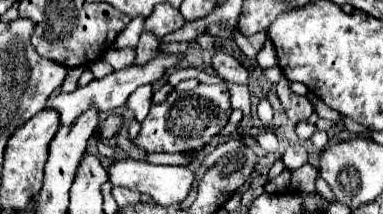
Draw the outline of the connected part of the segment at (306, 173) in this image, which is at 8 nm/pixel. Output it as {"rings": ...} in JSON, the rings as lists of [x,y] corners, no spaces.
{"rings":[[[304,164],[304,166],[296,168],[296,170],[292,170],[292,190],[312,194],[316,176],[318,176],[318,170],[312,168],[310,164]]]}

